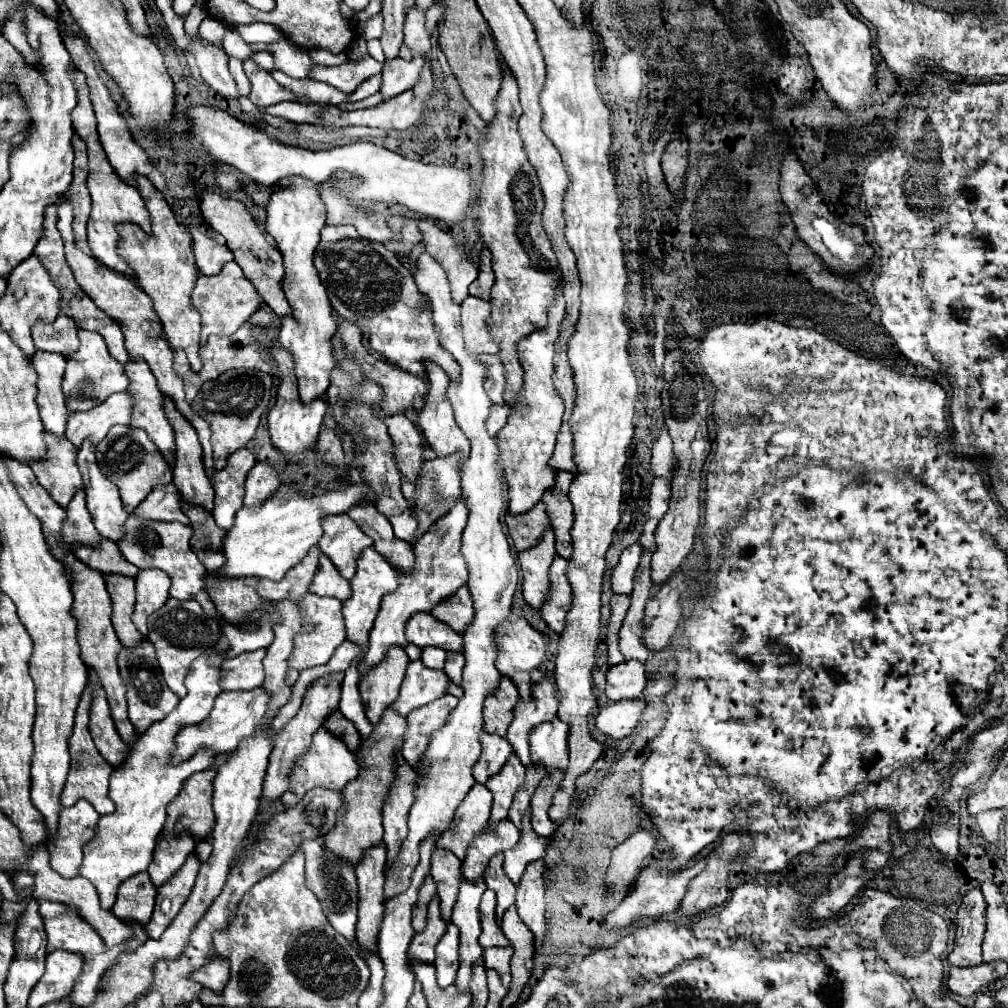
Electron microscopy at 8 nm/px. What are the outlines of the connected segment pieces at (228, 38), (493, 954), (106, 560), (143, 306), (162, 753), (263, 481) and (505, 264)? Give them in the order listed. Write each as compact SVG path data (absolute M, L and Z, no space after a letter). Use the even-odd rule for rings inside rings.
M226 28L223 48L228 56L236 57L242 61L253 54L253 51L243 41L235 28Z
M489 948L485 950L483 958L485 958L485 968L493 968L497 970L497 974L501 976L501 982L505 986L509 986L511 982L511 972L509 972L509 960L513 956L513 948Z
M101 538L101 548L73 548L73 554L101 574L117 572L123 576L137 576L139 572L137 568L133 568L133 564L127 564L121 552L117 552L117 544L107 538Z
M59 200L57 202L59 206L59 222L57 222L57 228L63 236L63 244L65 244L65 260L77 280L77 284L83 288L85 294L89 294L89 298L105 312L109 314L123 330L125 334L125 346L127 346L127 352L129 356L133 358L143 358L151 372L155 374L157 378L157 386L163 394L171 396L177 410L193 424L193 428L197 430L199 434L199 440L201 440L201 446L203 446L203 462L205 462L205 470L209 474L209 478L213 476L213 458L211 458L211 444L209 444L209 424L197 416L191 406L185 402L185 392L183 392L183 380L181 376L173 370L173 352L169 352L169 344L165 344L165 340L161 340L161 336L157 336L157 332L161 332L161 328L157 328L157 314L153 312L153 300L149 300L149 296L137 288L133 282L129 282L127 278L119 276L117 272L109 270L109 268L99 268L99 264L93 260L93 256L87 256L83 254L75 242L73 242L73 230L71 230L71 220L73 220L73 206L71 202L67 200Z
M209 654L199 656L193 662L193 668L189 670L187 676L189 694L179 702L179 706L169 716L165 716L165 720L153 724L149 732L145 732L145 736L139 736L127 760L111 774L109 798L115 802L117 810L109 816L99 818L93 840L89 840L89 844L85 844L83 848L83 862L79 868L79 876L95 884L103 910L111 910L111 904L115 902L117 896L117 888L123 880L135 876L137 872L147 870L153 856L153 848L167 818L165 806L179 794L183 782L195 772L201 772L211 766L213 754L209 750L199 750L189 760L177 766L167 766L167 760L171 758L171 752L175 748L173 738L177 730L183 724L195 724L205 720L213 708L217 694L221 692L219 668L209 666L207 656Z
M257 462L245 480L245 508L253 508L253 504L261 504L265 496L271 496L279 488L279 478L275 470L263 462Z
M503 66L501 92L497 94L497 114L487 124L487 132L479 140L483 184L477 208L477 234L493 254L495 272L487 324L493 340L499 342L499 360L505 370L505 400L509 406L515 402L523 384L521 364L517 360L517 342L547 324L547 306L555 298L557 276L561 274L557 256L541 226L543 194L539 180L523 152L523 142L517 132L517 120L523 114L517 94L517 80L513 80L509 68Z

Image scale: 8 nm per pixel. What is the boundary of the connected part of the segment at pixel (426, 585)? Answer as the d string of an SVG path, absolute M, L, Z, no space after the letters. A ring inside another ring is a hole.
M461 496L461 500L457 500L457 504L453 508L449 508L449 512L445 512L445 516L441 516L423 536L421 540L417 540L417 548L413 548L413 556L417 560L417 568L413 570L413 576L401 576L399 574L399 586L397 586L397 592L389 592L389 596L385 596L385 600L381 602L381 610L377 614L377 620L375 620L375 626L371 630L371 636L369 636L369 648L367 652L363 652L357 644L345 640L333 654L333 658L323 664L323 666L317 666L317 668L307 668L307 670L301 670L301 676L299 680L295 682L293 686L293 696L291 700L279 710L279 714L275 716L275 722L273 722L273 734L271 738L275 738L275 734L283 728L283 724L287 724L299 710L301 706L301 700L305 696L305 690L309 688L309 684L323 676L323 674L335 674L335 672L345 672L351 662L359 662L359 674L365 676L369 672L371 666L379 664L387 650L391 646L407 646L407 638L405 638L405 622L415 614L415 612L431 612L431 608L435 604L439 604L441 600L449 598L461 584L467 582L467 564L465 564L465 558L461 556L459 548L461 548L461 534L463 534L463 528L467 524L467 518L469 518L469 510L467 510L467 504Z

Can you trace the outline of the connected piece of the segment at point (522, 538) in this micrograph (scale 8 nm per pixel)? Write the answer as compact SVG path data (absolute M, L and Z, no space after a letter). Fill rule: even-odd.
M537 502L529 512L523 512L521 516L513 516L507 512L505 522L509 528L509 536L513 538L513 544L519 552L535 546L543 532L551 528L543 502Z

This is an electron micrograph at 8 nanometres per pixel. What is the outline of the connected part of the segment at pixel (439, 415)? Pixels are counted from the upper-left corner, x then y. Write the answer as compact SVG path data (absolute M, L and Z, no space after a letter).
M427 362L425 366L427 366L427 380L429 380L429 400L427 400L425 408L423 408L423 412L419 414L419 428L421 428L427 444L431 446L431 450L435 452L437 458L459 454L461 462L465 462L467 456L469 456L469 440L465 438L465 434L457 426L455 416L453 416L453 408L451 408L449 398L447 398L449 376L443 372L443 368L439 368L433 362Z

